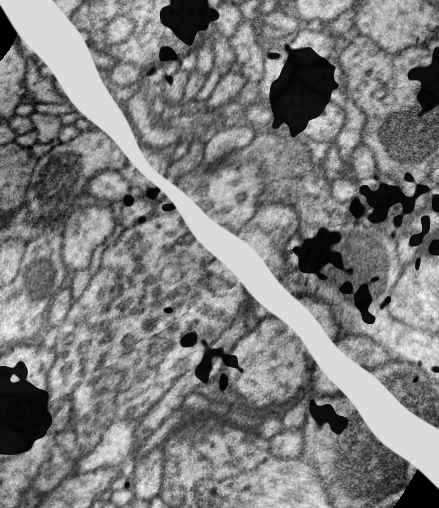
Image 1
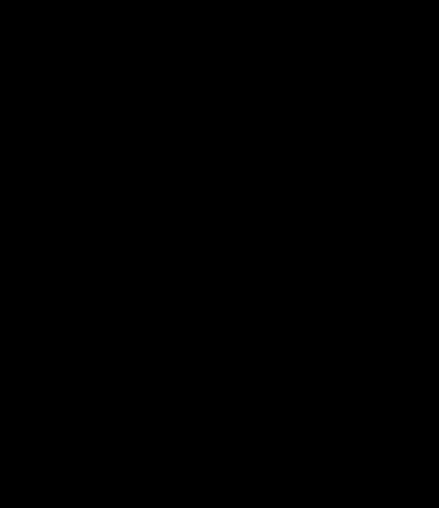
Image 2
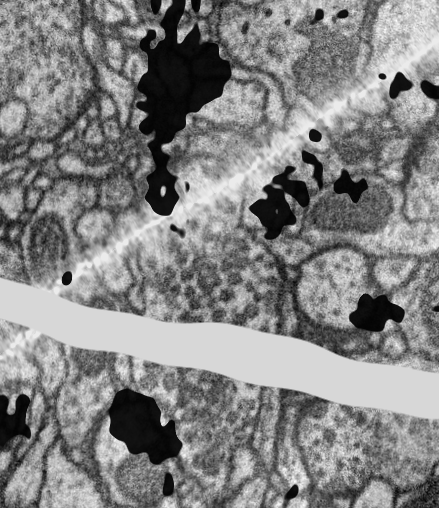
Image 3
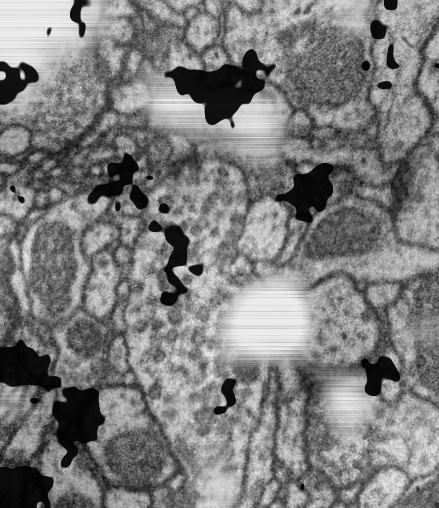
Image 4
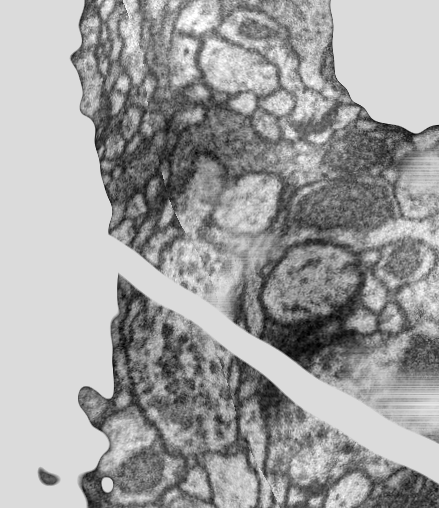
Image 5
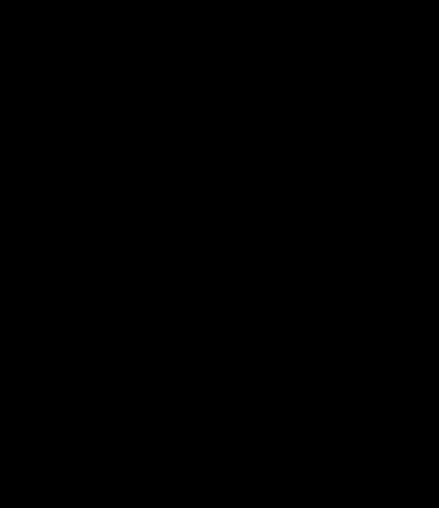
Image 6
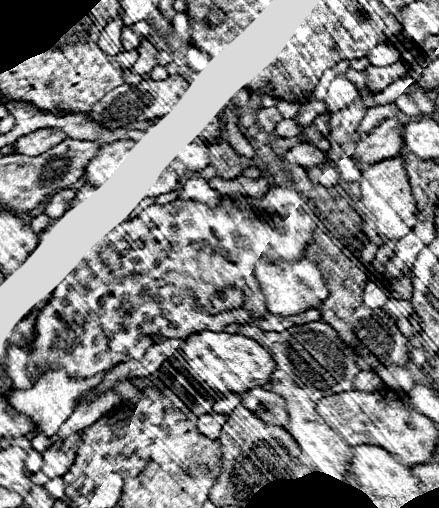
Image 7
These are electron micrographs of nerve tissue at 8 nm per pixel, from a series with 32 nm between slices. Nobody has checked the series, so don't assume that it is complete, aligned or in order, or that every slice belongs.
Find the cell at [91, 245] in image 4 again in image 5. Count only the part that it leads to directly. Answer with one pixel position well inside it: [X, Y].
[124, 234]

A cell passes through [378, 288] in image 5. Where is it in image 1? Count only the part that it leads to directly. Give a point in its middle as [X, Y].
[294, 416]

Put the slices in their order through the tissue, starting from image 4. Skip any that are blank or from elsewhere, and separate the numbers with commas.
4, 3, 1, 7, 5

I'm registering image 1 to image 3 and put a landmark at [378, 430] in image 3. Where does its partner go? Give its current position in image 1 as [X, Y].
[248, 480]

